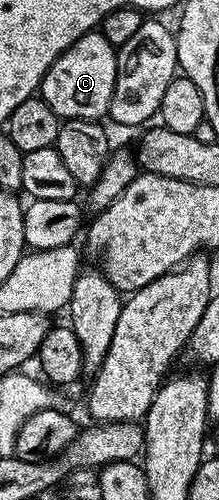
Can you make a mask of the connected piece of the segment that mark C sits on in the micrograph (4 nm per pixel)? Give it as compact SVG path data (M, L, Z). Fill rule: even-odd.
M90 32L79 36L67 52L60 54L47 68L47 76L43 76L39 96L55 112L58 118L78 118L96 122L104 119L111 108L111 100L115 92L117 79L117 51L99 32Z

